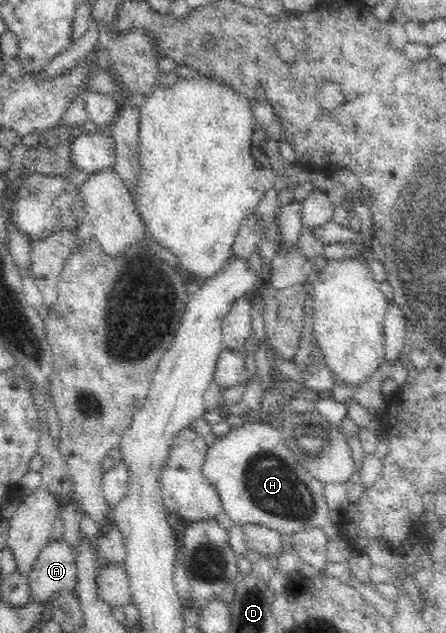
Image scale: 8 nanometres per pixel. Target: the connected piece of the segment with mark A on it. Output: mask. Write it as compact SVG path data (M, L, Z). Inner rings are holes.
M56 536L40 551L27 574L32 603L50 603L59 592L74 592L77 560L63 537ZM58 537L58 539L57 539Z

